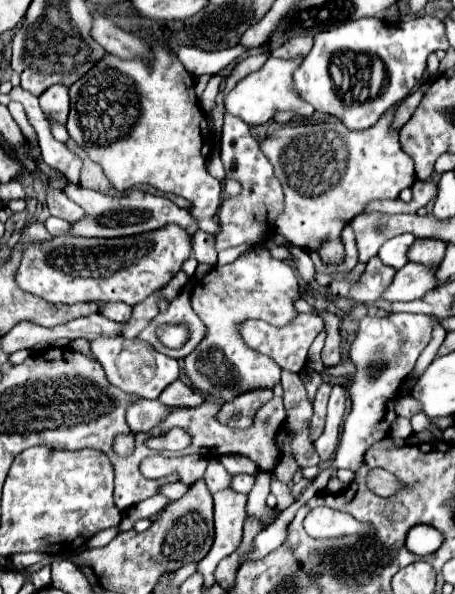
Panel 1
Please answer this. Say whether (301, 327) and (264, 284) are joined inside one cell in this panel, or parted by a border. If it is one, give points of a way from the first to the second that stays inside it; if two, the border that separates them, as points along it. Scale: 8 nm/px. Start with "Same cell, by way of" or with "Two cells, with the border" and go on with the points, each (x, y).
Two cells, with the border (244, 321), (247, 319), (264, 319), (274, 326), (284, 327), (291, 324), (299, 313)

